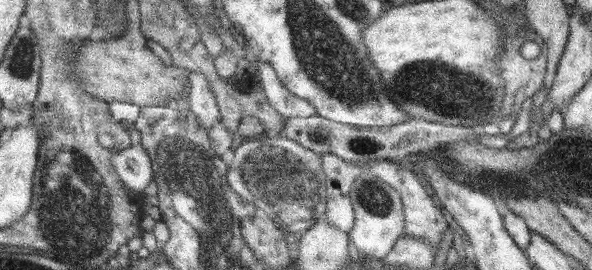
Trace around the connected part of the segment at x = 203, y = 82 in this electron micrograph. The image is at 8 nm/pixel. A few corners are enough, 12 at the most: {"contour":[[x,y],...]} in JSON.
{"contour":[[192,72],[187,96],[200,125],[210,131],[223,121],[207,75]]}

